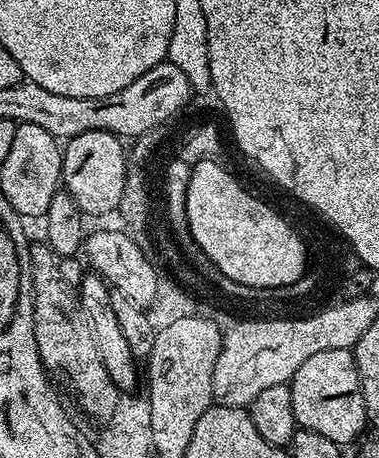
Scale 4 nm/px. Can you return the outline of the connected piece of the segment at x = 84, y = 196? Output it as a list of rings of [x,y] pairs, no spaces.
[[[87,130],[63,143],[62,186],[78,204],[81,214],[108,214],[125,201],[124,181],[127,176],[126,146],[117,134]]]

